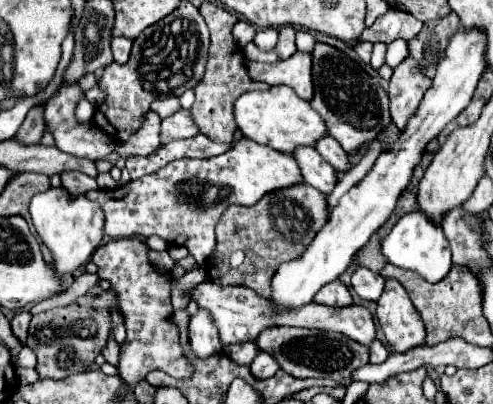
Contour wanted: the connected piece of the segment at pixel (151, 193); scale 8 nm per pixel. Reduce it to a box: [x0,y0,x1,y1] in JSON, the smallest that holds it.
[86,137,304,265]

